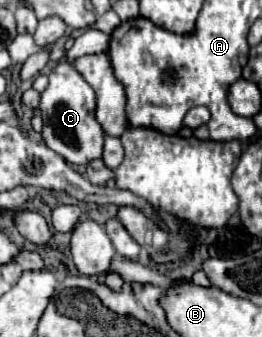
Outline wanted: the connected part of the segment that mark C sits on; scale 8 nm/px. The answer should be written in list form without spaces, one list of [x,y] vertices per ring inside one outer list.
[[[61,59],[49,73],[49,87],[41,95],[43,141],[49,149],[59,153],[67,163],[85,165],[103,155],[103,129],[95,121],[95,93],[91,85],[77,73],[71,61]]]

